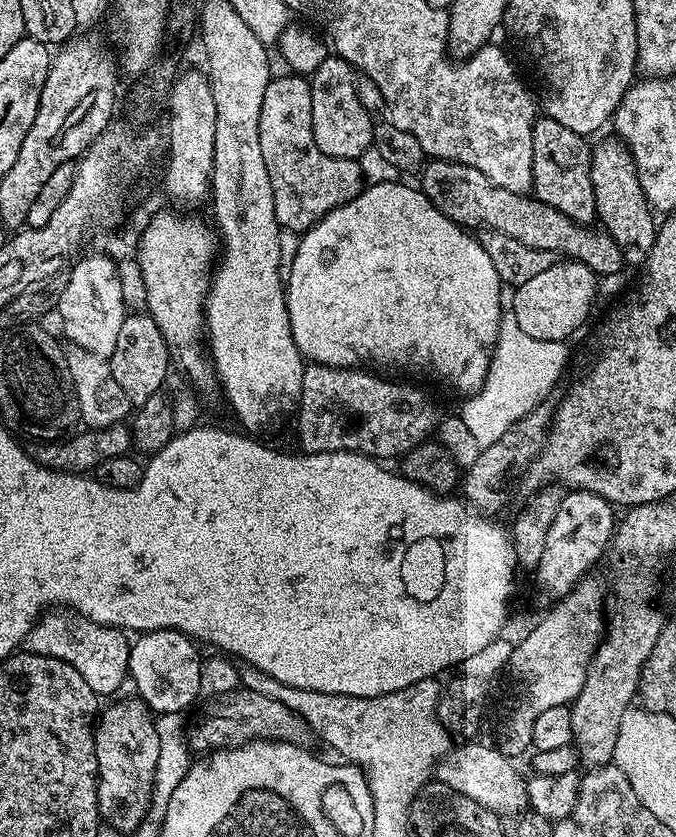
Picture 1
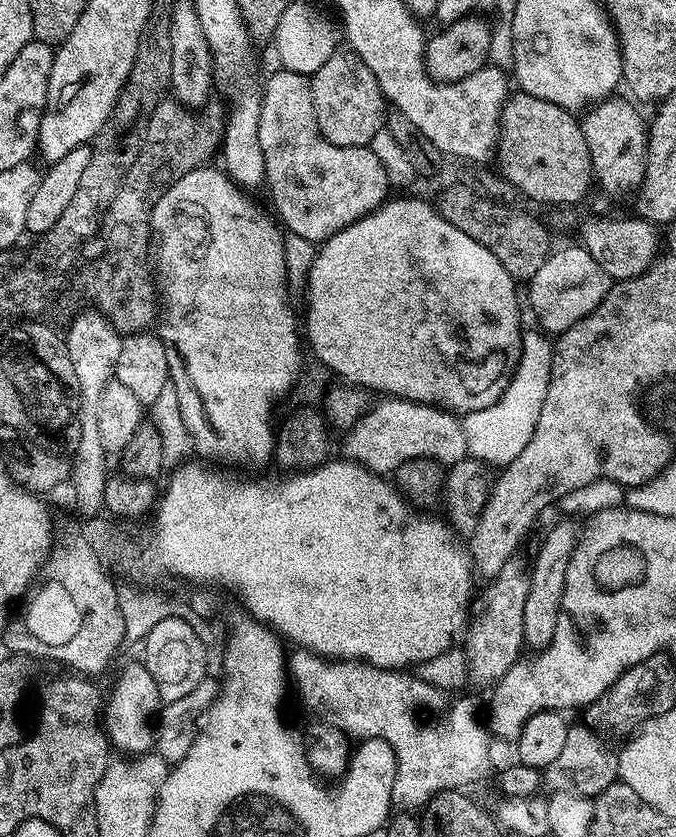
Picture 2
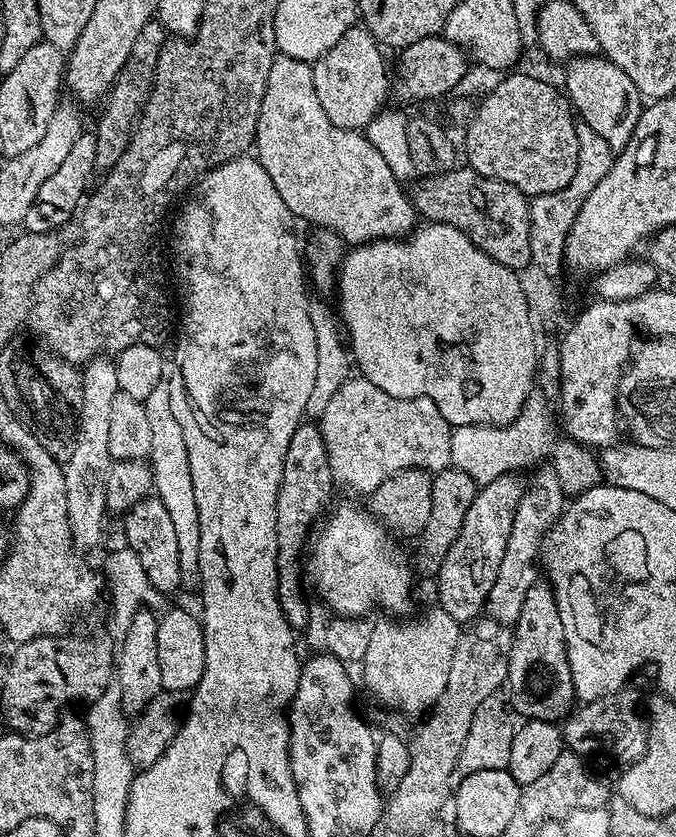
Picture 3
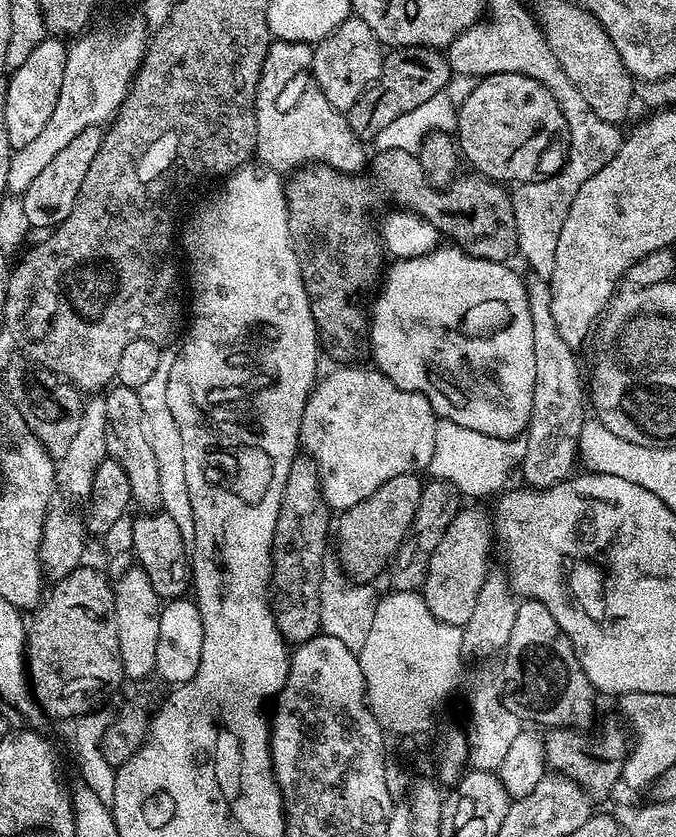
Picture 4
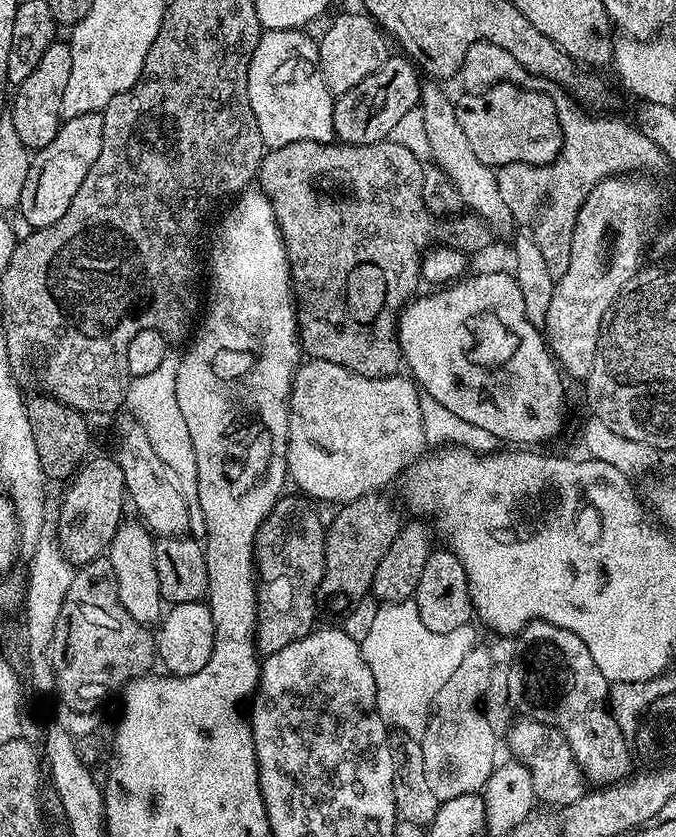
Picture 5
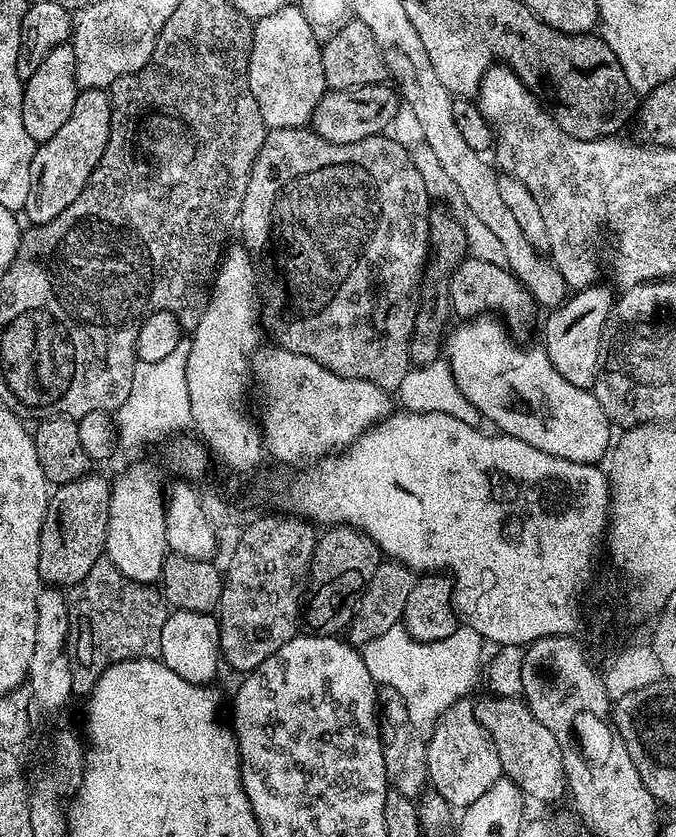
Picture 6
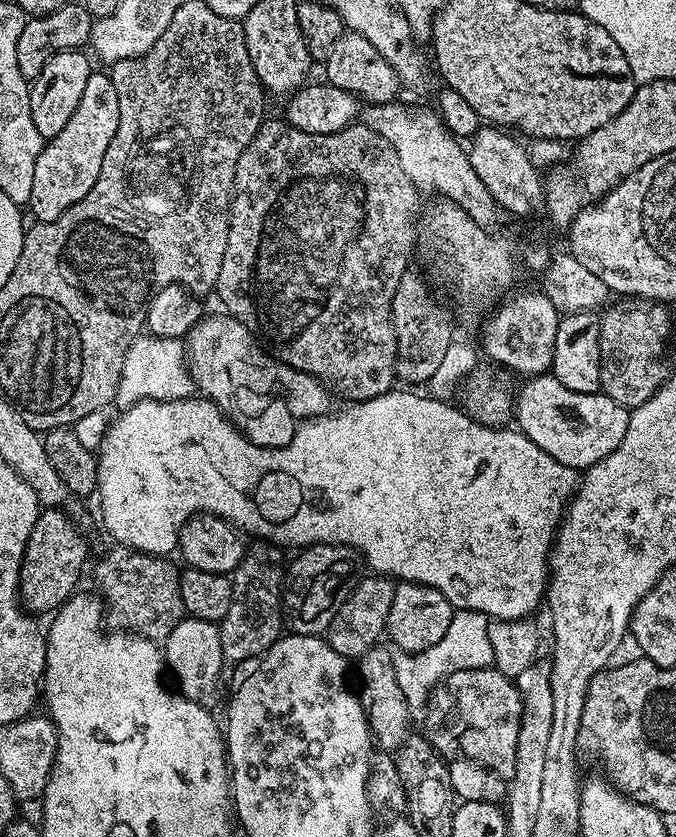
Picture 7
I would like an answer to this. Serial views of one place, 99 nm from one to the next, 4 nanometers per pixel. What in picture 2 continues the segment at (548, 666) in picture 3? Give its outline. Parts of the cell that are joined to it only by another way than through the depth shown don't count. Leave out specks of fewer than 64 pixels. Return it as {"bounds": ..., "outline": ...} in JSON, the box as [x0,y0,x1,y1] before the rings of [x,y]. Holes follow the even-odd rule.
{"bounds":[522,520,578,650],"outline":[[[564,520],[556,524],[548,532],[548,537],[540,544],[540,553],[536,561],[530,564],[530,594],[526,597],[526,610],[522,617],[524,627],[524,643],[529,649],[543,650],[555,641],[560,626],[562,594],[566,586],[566,570],[576,548],[578,528],[570,521]]]}

